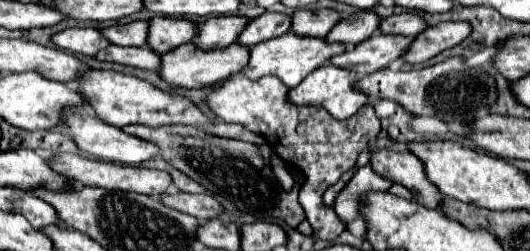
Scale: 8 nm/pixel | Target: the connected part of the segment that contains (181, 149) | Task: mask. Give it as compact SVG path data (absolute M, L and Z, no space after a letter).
M127 125L125 133L141 137L161 149L161 157L175 169L189 175L193 181L207 187L211 193L221 195L237 205L247 215L255 219L283 219L287 225L297 227L303 219L303 207L297 201L299 187L293 191L283 191L281 183L275 179L271 167L257 155L255 143L245 143L239 139L225 139L217 135L209 135L197 127L189 125L165 125L165 127L143 127L143 125Z

